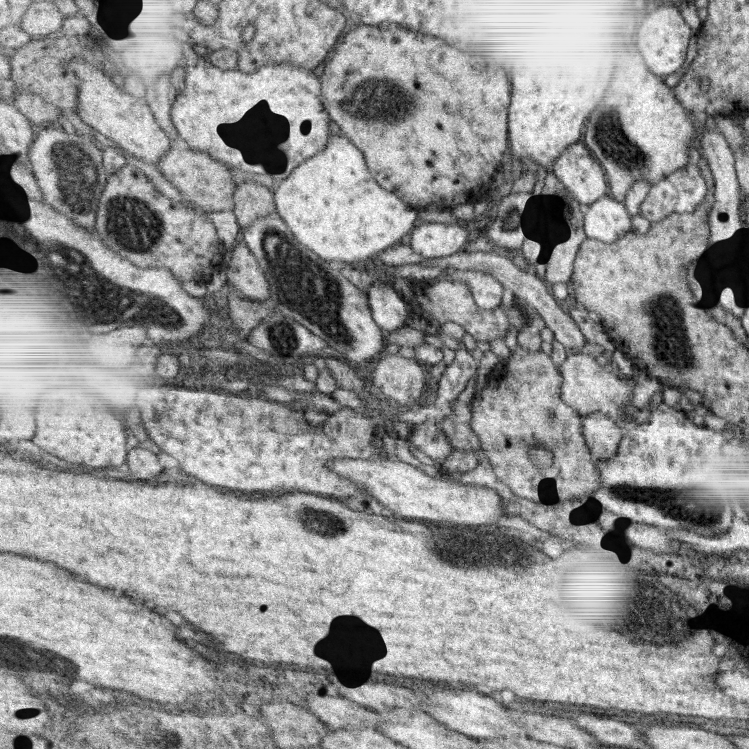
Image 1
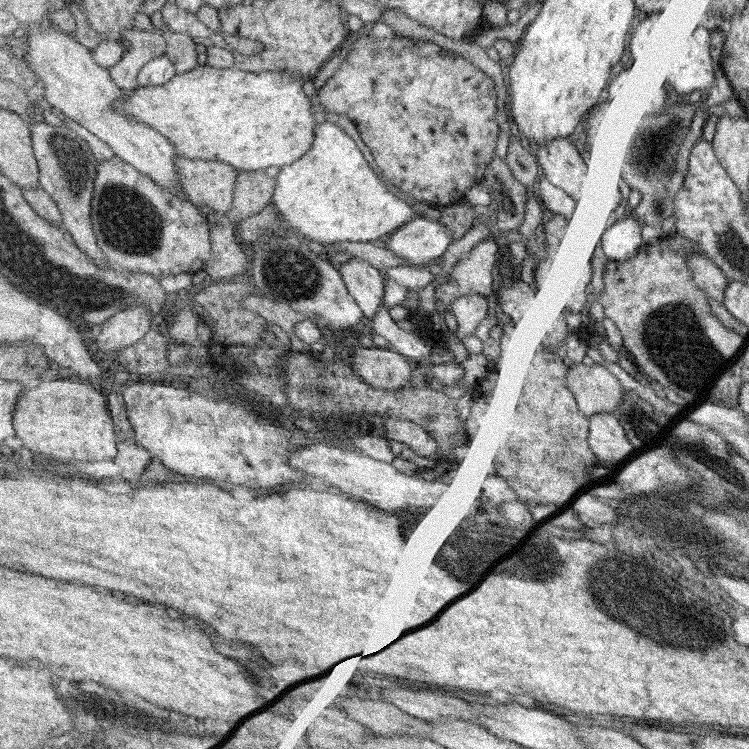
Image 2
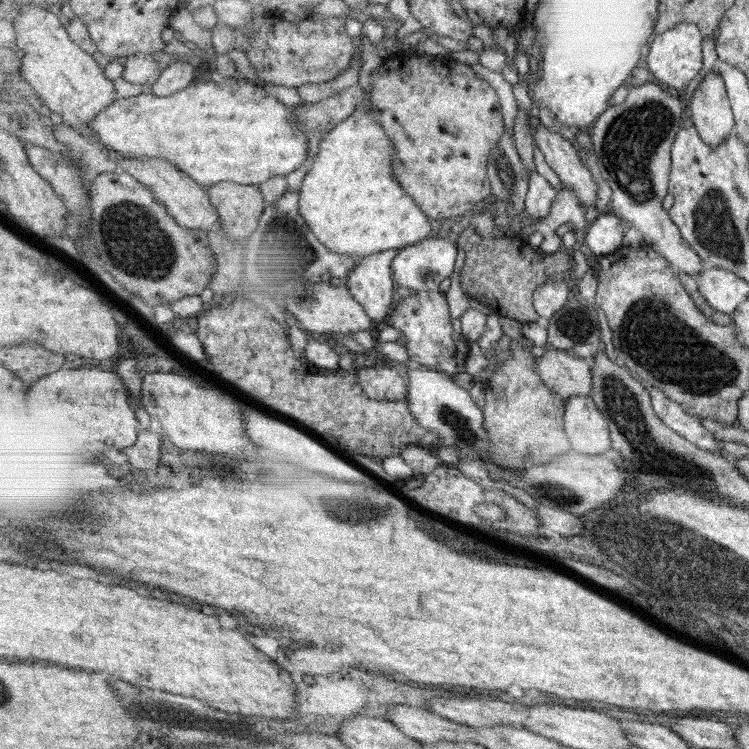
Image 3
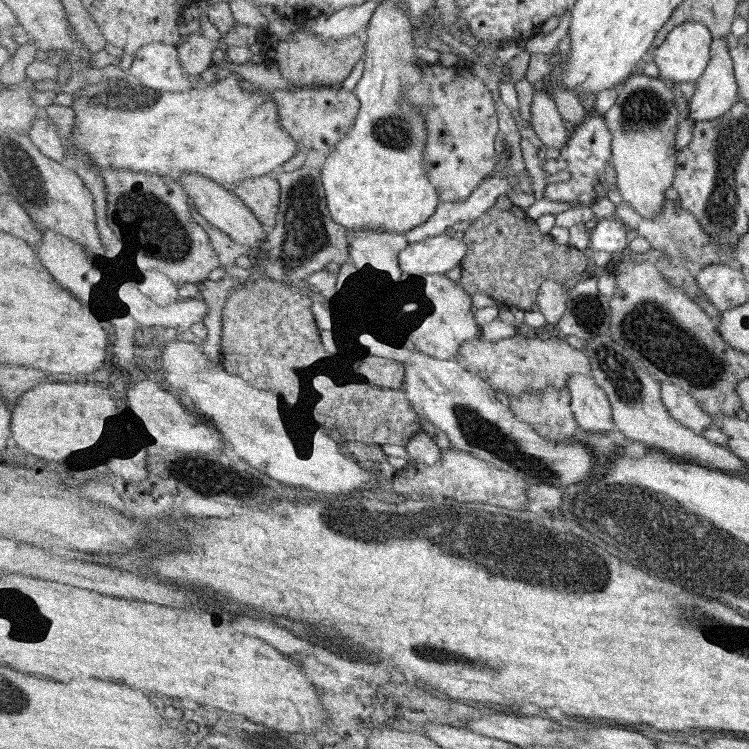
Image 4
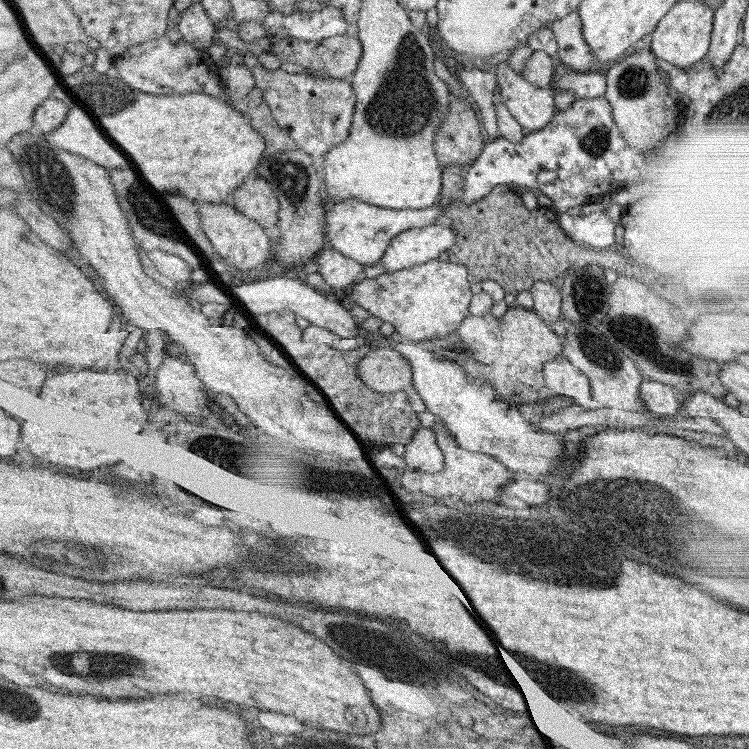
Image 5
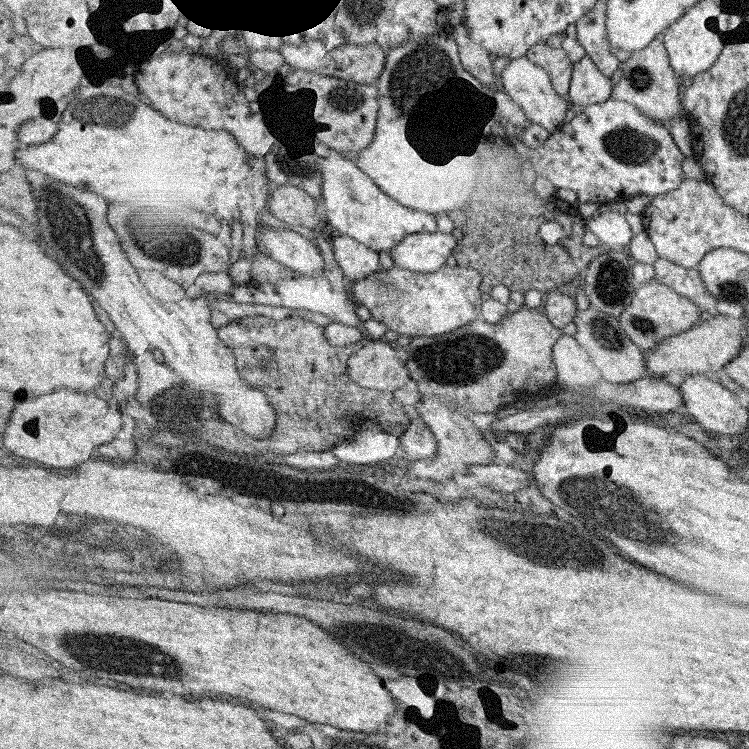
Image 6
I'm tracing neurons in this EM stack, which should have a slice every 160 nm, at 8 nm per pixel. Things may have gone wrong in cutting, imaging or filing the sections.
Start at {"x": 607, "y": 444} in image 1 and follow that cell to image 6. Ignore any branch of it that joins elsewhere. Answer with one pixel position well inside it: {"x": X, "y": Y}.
{"x": 578, "y": 371}

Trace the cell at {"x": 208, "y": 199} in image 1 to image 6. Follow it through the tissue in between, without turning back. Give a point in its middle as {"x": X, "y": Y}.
{"x": 294, "y": 206}

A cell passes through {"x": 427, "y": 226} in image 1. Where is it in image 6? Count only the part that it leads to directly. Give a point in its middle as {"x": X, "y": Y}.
{"x": 426, "y": 253}

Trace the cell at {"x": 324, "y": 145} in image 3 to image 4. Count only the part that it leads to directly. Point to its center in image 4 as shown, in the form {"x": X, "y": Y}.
{"x": 377, "y": 180}

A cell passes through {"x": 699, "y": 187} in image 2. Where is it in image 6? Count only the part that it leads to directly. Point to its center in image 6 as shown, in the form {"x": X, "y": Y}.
{"x": 741, "y": 112}

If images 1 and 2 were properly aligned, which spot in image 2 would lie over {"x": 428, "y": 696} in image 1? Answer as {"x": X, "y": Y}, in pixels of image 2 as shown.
{"x": 436, "y": 695}

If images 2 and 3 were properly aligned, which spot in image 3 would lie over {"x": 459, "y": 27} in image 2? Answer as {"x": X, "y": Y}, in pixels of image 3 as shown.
{"x": 467, "y": 34}

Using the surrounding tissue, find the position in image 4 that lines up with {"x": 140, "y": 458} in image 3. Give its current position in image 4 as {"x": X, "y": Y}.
{"x": 132, "y": 470}

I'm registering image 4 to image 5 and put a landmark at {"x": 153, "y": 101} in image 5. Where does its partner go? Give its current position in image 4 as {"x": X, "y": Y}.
{"x": 169, "y": 105}

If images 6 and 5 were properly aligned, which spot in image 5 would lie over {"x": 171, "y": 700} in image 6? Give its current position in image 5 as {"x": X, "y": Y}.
{"x": 181, "y": 710}

